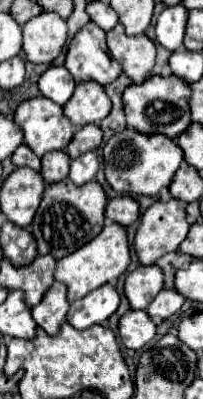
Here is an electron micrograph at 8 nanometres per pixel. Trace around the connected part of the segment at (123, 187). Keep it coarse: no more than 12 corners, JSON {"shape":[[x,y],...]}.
{"shape":[[126,129],[102,151],[114,191],[154,197],[184,155],[158,133]]}

